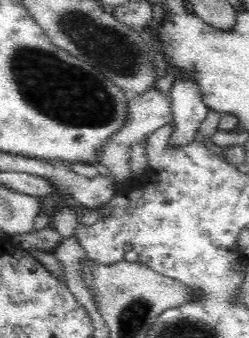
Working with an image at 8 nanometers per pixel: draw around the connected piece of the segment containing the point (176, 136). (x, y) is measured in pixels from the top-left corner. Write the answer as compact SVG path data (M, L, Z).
M178 78L171 87L172 148L189 144L195 137L200 123L206 119L209 108L203 101L196 78Z

